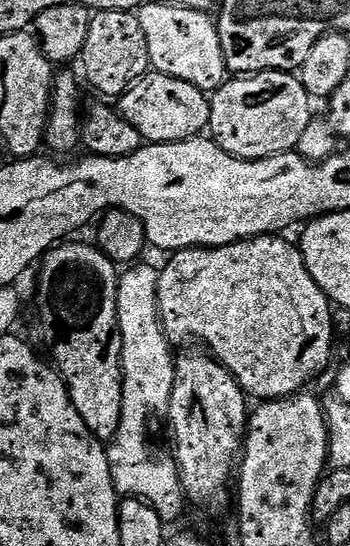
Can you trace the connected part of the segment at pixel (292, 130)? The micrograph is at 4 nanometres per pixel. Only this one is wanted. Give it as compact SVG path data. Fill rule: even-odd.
M257 72L225 79L223 86L211 93L210 101L208 128L211 139L216 141L218 147L239 160L265 160L283 152L293 151L299 138L314 120L313 97L309 96L302 86L299 75L290 72Z

